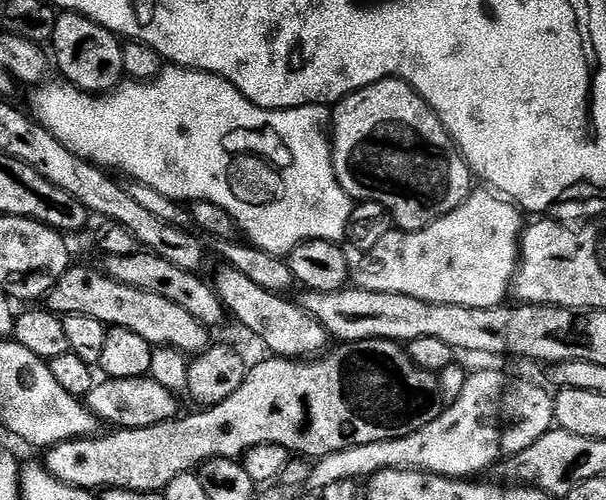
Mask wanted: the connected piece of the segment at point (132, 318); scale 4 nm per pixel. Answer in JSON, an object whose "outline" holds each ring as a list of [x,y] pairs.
{"outline":[[[74,264],[67,270],[55,288],[49,290],[47,307],[61,317],[91,315],[91,319],[99,319],[99,323],[106,327],[123,327],[135,331],[135,335],[143,335],[151,346],[178,349],[186,355],[204,353],[211,344],[207,326],[199,323],[195,315],[183,311],[183,307],[162,299],[160,295],[127,287],[127,283],[119,283],[100,268],[92,269],[89,265]]]}

